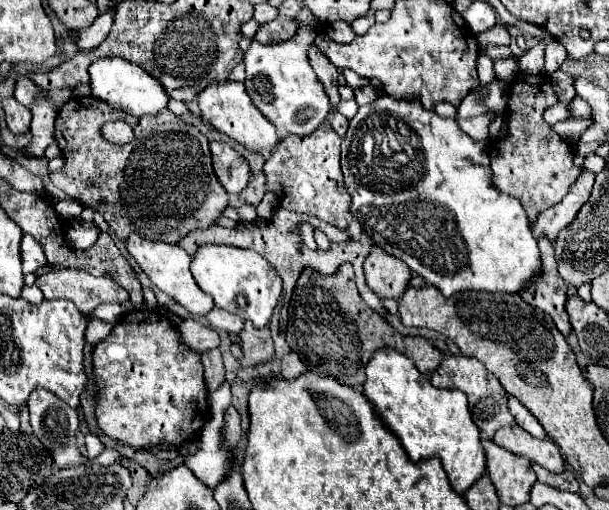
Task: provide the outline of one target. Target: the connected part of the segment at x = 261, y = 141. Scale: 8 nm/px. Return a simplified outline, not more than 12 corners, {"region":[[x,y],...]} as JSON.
{"region":[[213,82],[201,116],[249,152],[271,154],[279,136],[243,82]]}

